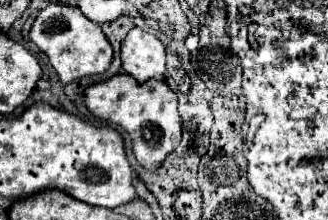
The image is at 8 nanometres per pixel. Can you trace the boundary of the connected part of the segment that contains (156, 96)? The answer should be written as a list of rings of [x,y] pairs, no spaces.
[[[116,74],[112,78],[96,82],[84,92],[84,104],[94,116],[120,124],[130,134],[136,160],[144,168],[158,168],[168,152],[180,144],[182,122],[176,102],[176,92],[172,92],[166,82],[150,78],[144,84],[138,84],[128,74]]]

